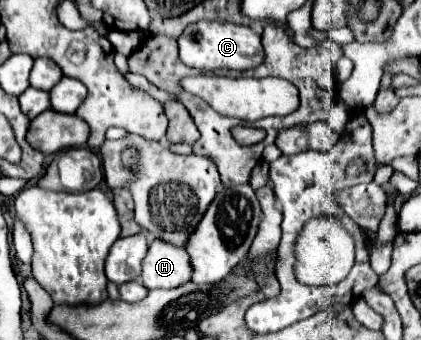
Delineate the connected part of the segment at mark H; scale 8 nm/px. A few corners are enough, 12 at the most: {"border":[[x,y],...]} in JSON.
{"border":[[152,240],[142,262],[148,290],[188,282],[190,258],[182,246]]}

